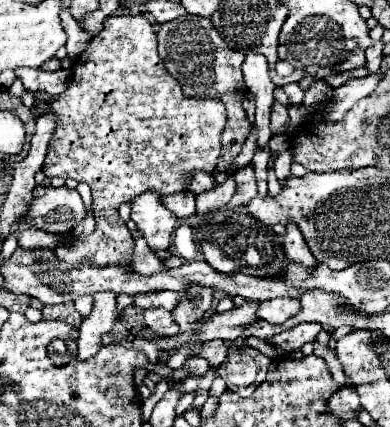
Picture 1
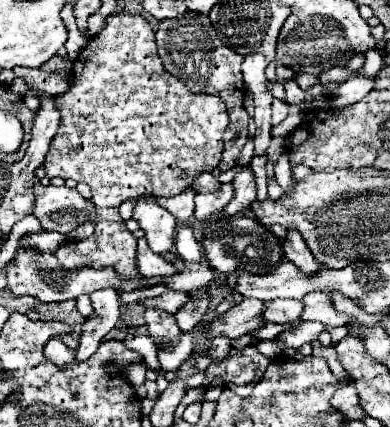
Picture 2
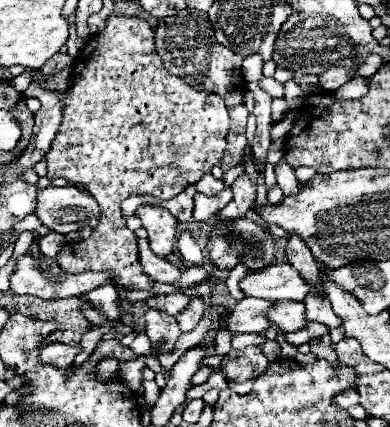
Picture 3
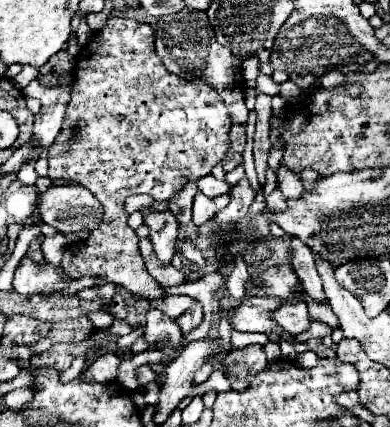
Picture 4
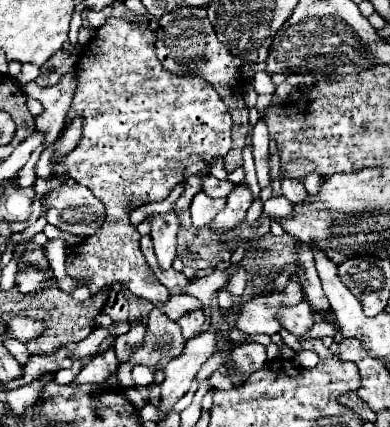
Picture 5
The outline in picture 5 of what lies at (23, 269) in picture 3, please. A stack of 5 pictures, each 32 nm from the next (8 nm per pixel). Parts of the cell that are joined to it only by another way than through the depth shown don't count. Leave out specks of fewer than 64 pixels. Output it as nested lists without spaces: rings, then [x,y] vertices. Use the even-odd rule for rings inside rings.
[[[26,266],[24,270],[18,272],[16,276],[16,284],[20,288],[20,292],[36,292],[40,288],[48,288],[54,284],[54,274],[46,274],[46,272],[40,272],[32,266]]]

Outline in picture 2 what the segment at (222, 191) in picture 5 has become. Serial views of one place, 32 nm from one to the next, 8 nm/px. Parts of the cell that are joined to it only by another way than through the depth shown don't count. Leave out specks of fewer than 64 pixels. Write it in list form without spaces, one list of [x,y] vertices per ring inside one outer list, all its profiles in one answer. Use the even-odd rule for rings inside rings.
[[[204,172],[204,176],[198,176],[196,184],[192,184],[192,188],[194,188],[196,192],[200,192],[200,194],[218,192],[218,190],[220,190],[220,186],[222,186],[222,184],[220,184],[212,174],[208,174],[208,172]]]

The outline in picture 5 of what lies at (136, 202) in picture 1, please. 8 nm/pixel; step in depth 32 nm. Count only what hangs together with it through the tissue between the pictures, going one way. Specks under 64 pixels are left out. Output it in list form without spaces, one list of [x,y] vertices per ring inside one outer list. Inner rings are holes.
[[[176,212],[168,214],[154,214],[150,216],[152,222],[152,240],[154,240],[154,252],[158,258],[160,270],[172,268],[172,262],[176,258],[176,234],[178,234],[178,216]]]

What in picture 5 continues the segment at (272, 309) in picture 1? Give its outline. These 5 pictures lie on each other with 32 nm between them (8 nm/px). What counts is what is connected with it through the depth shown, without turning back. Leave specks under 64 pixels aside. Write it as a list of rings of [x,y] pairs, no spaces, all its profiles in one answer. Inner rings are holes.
[[[302,300],[298,306],[292,306],[292,308],[284,308],[280,310],[280,316],[278,316],[280,324],[292,332],[294,336],[304,336],[316,322],[312,310],[310,310],[310,304],[306,300]]]

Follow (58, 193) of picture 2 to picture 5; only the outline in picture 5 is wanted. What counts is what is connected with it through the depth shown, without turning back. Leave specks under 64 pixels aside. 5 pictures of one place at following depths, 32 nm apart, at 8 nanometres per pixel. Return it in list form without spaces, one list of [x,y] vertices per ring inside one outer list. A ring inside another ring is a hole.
[[[64,184],[62,188],[48,192],[46,220],[60,230],[92,236],[102,226],[104,216],[104,204],[82,184]]]

